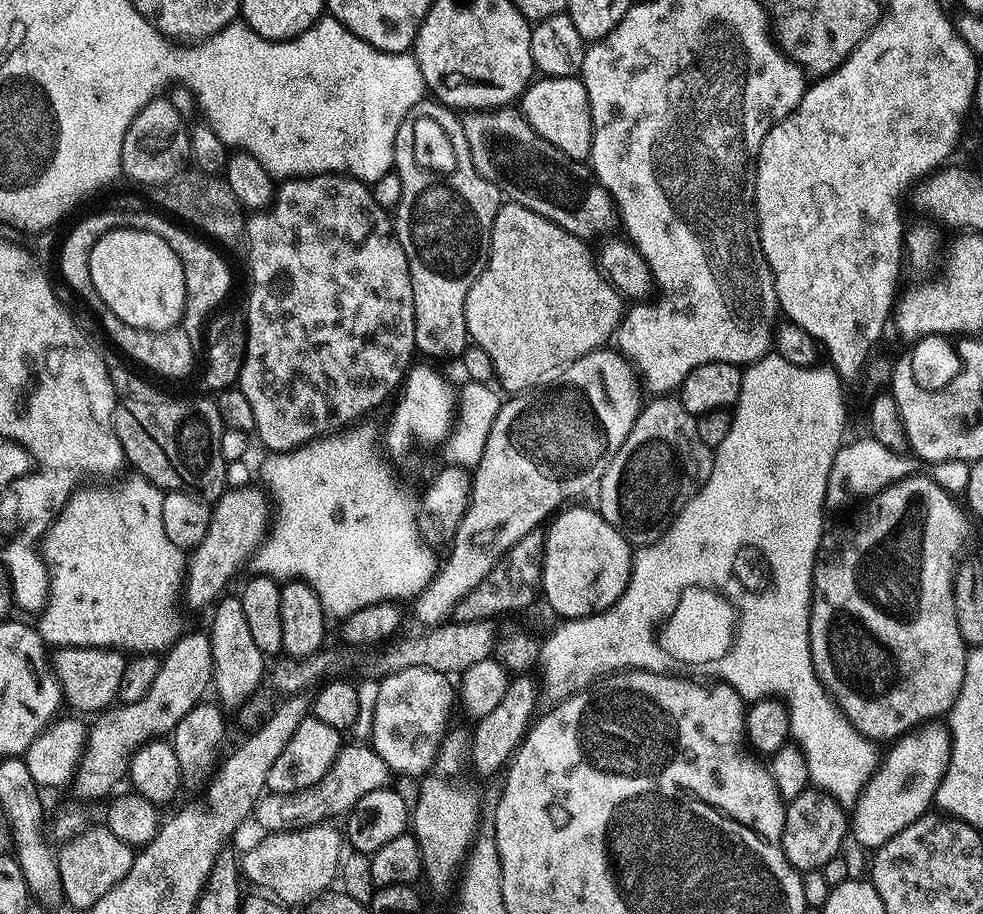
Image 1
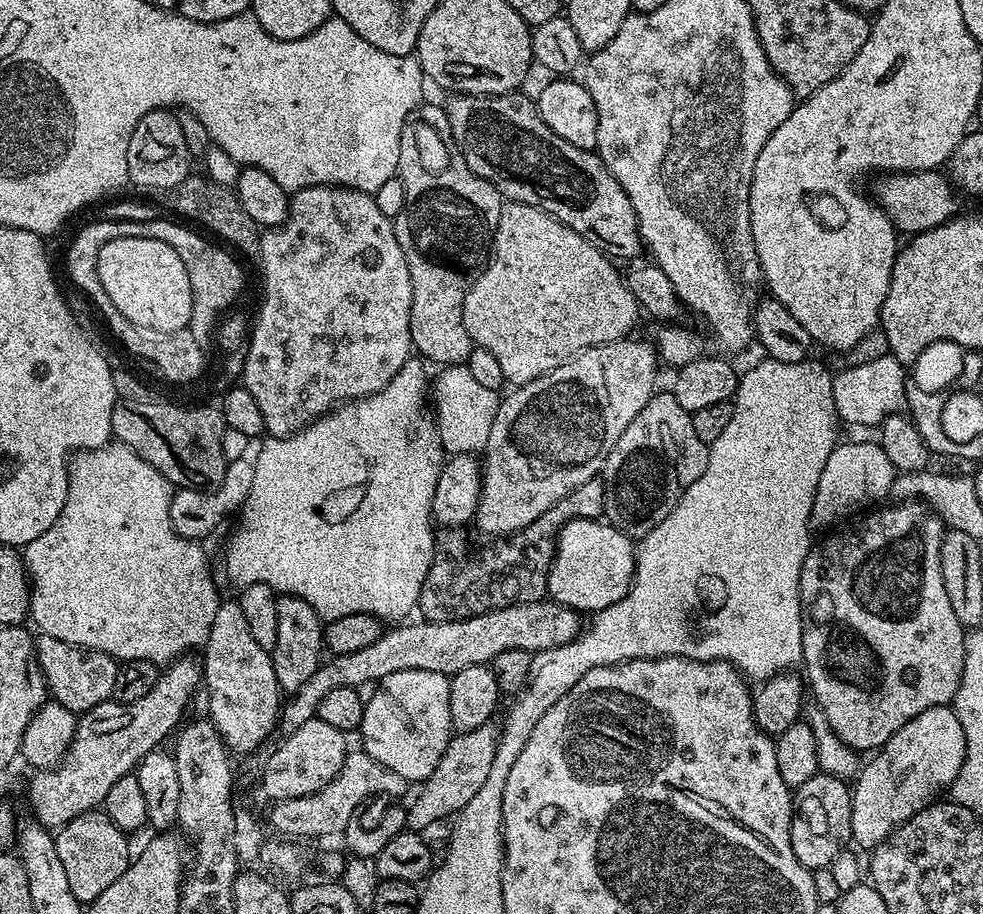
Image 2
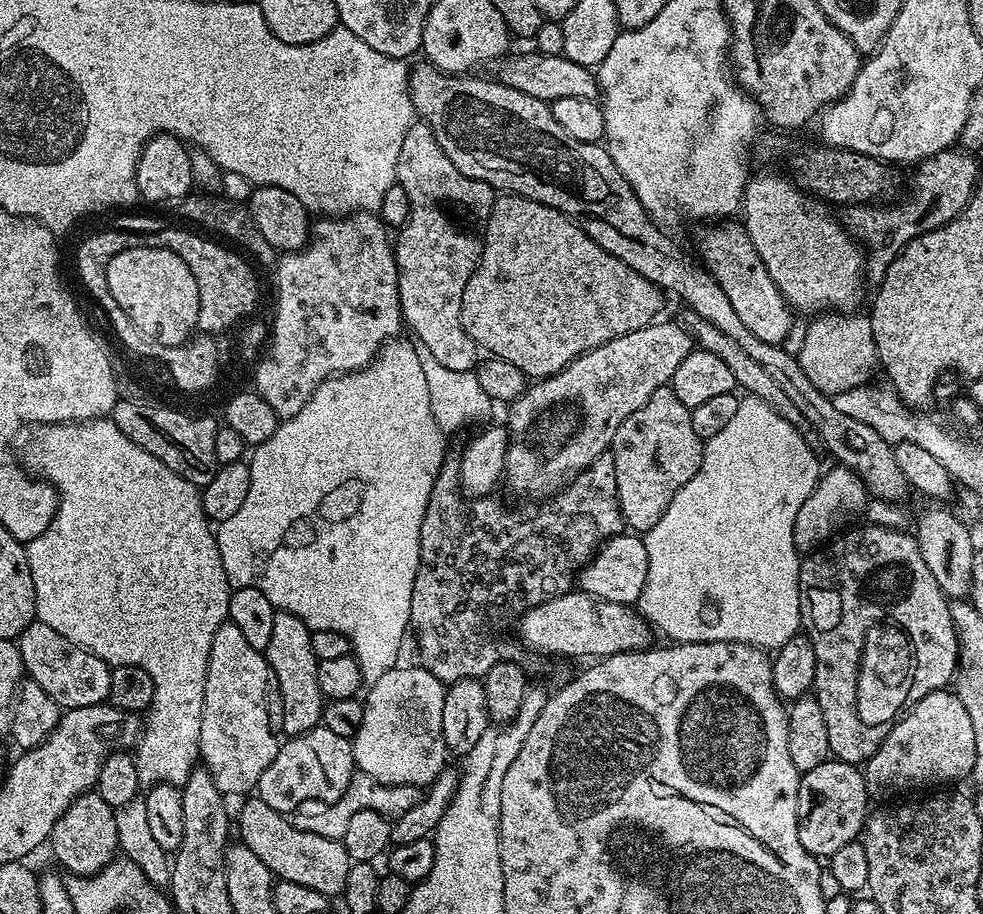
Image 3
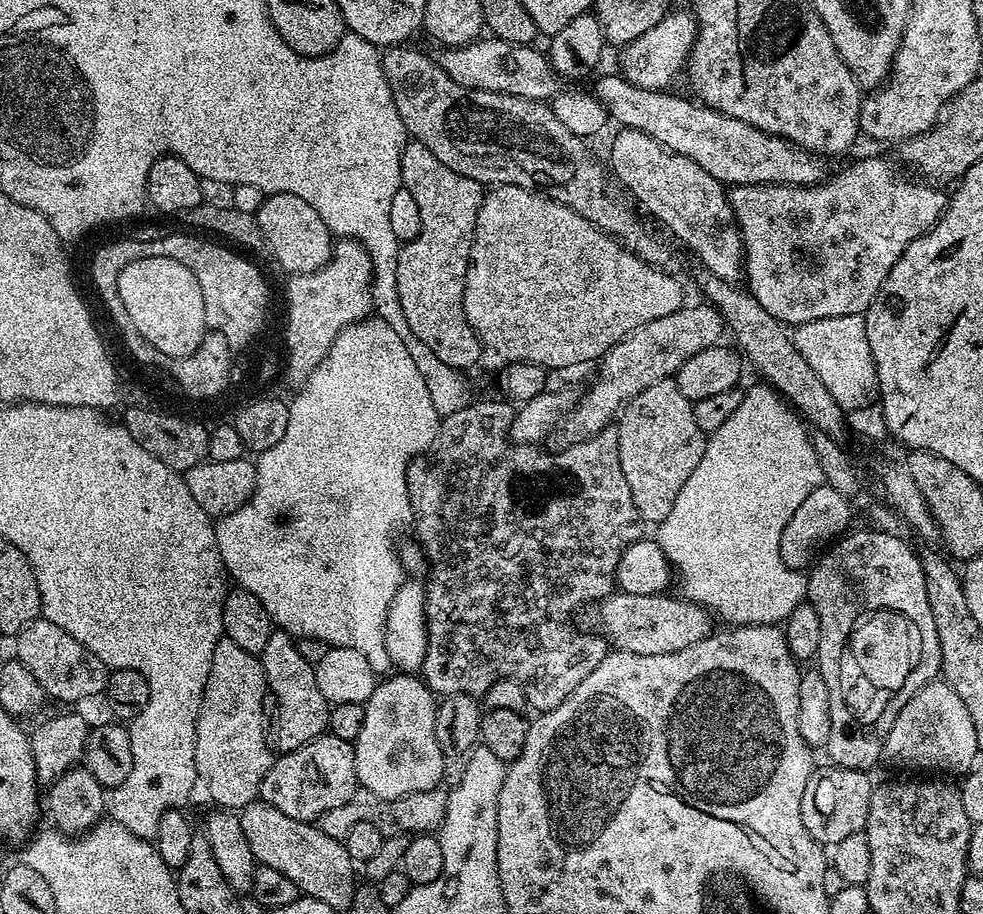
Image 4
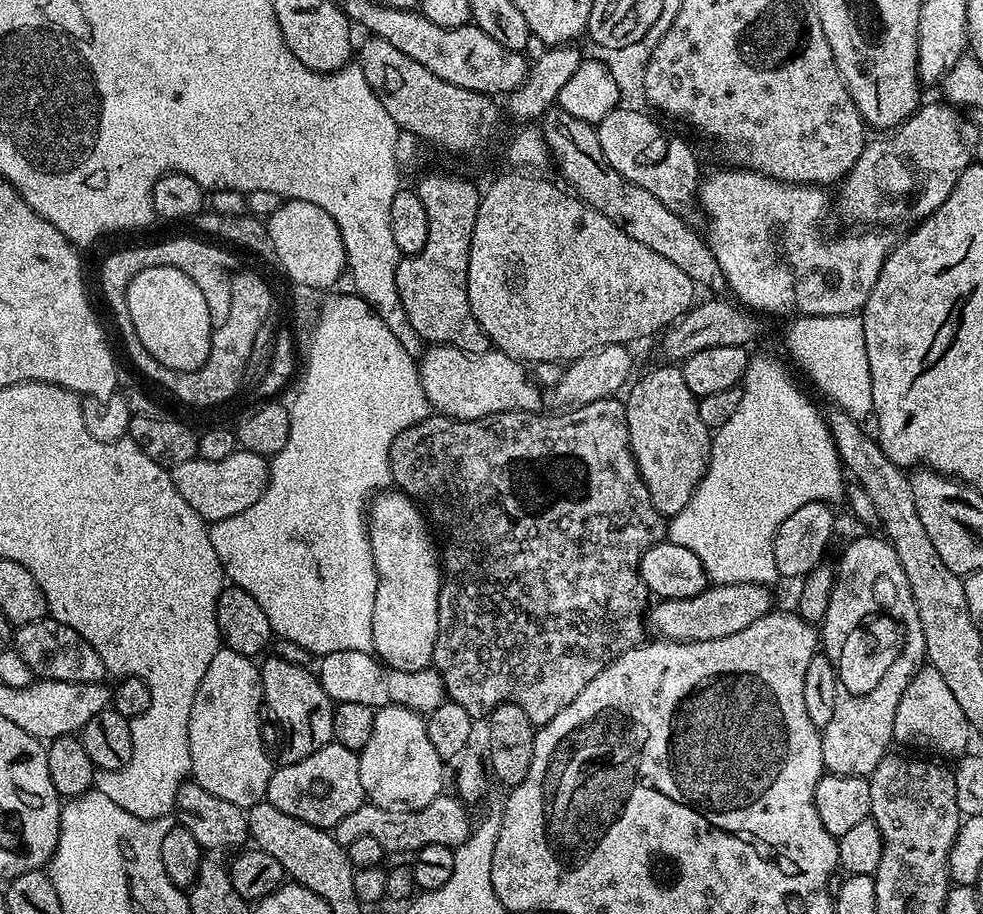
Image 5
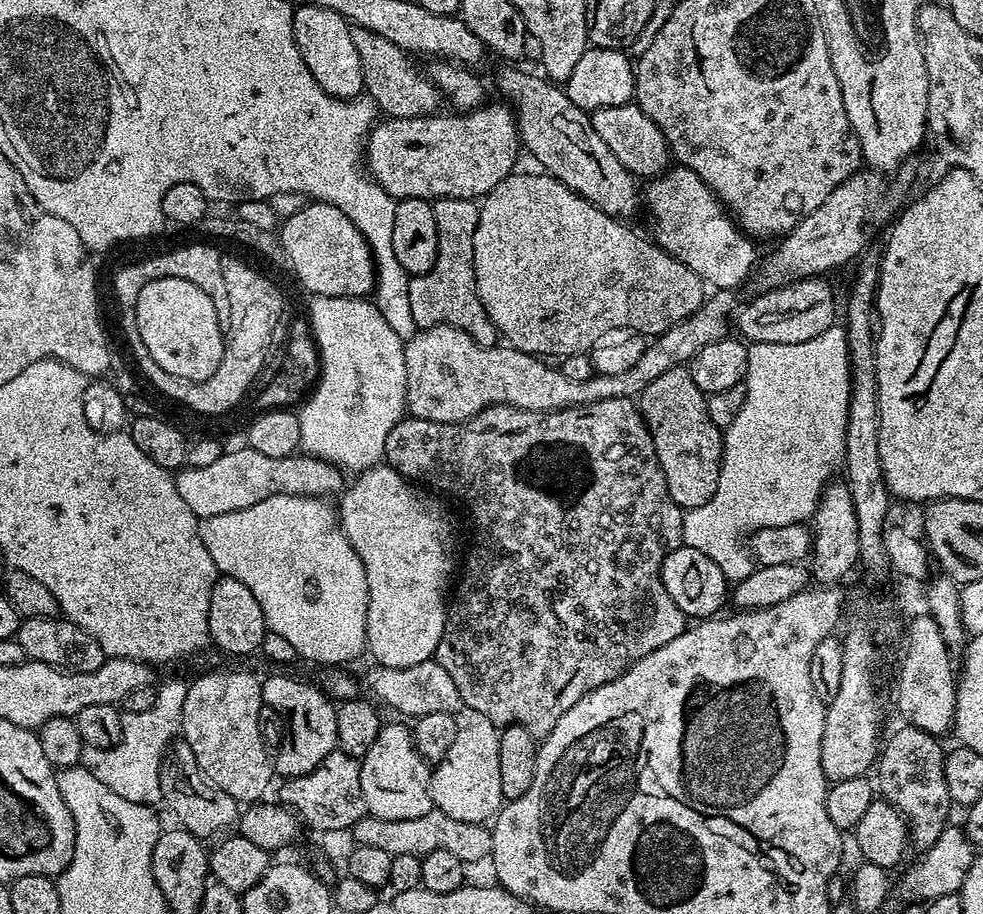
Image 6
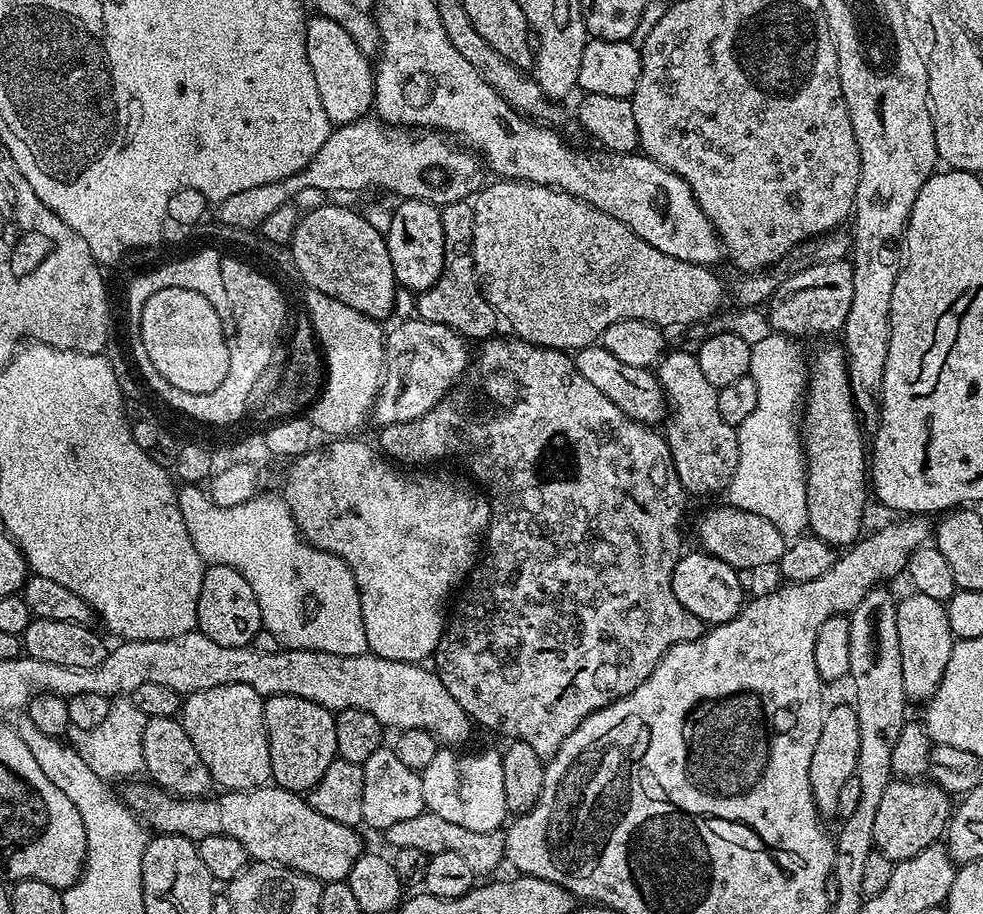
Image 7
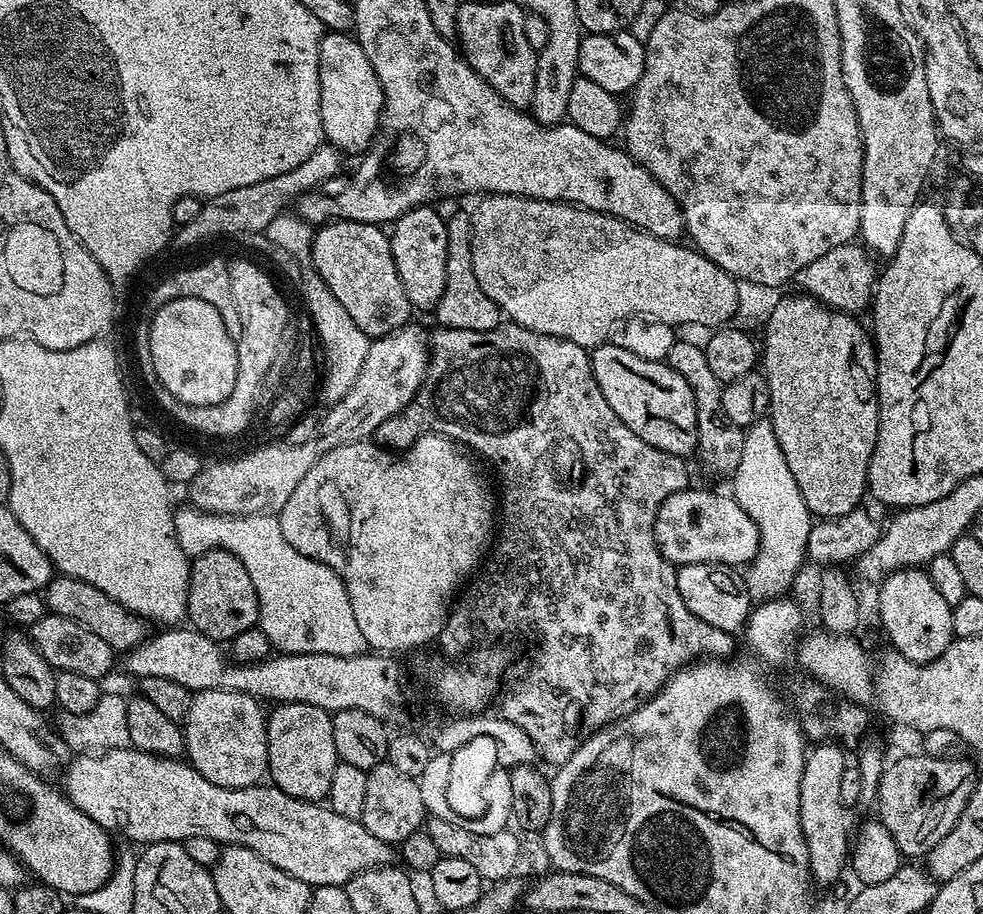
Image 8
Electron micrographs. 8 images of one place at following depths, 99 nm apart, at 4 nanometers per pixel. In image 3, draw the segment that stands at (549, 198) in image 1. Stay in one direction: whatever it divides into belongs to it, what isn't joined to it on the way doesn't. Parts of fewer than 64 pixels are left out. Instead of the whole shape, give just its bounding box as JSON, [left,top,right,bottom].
[408,62,910,502]

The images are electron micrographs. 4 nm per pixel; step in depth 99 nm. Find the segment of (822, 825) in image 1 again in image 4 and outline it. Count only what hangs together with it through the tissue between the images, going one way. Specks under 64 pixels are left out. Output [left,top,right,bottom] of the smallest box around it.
[802,767,874,846]

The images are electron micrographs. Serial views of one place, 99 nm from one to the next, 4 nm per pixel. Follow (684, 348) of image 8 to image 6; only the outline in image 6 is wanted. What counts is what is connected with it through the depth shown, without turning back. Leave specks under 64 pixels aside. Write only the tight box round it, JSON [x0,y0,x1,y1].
[638,367,724,510]

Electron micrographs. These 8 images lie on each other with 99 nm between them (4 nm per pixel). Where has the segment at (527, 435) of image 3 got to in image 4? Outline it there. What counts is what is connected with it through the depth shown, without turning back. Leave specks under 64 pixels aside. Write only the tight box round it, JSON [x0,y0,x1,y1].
[570,302,726,438]

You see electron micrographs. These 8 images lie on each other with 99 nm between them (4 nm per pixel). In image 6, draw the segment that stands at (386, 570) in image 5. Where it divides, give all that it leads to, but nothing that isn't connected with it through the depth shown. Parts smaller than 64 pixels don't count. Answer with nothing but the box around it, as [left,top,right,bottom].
[338,466,456,668]

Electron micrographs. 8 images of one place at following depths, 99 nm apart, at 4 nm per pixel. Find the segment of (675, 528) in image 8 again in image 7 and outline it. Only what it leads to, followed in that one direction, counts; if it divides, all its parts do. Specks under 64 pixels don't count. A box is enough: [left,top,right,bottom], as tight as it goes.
[696,504,788,570]

